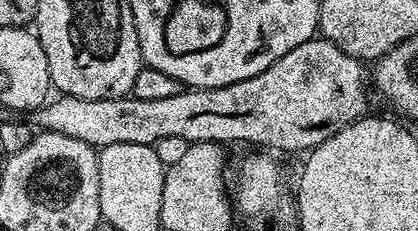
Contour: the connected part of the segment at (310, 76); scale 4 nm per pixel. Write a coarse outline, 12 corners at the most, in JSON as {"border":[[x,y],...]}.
{"border":[[317,36],[229,86],[65,94],[37,131],[97,148],[311,152],[369,113],[361,59]]}

